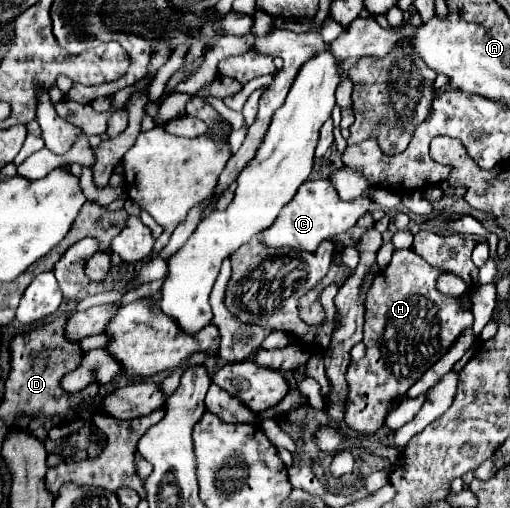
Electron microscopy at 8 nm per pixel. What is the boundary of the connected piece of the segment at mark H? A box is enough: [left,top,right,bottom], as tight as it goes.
[345,250,473,434]

